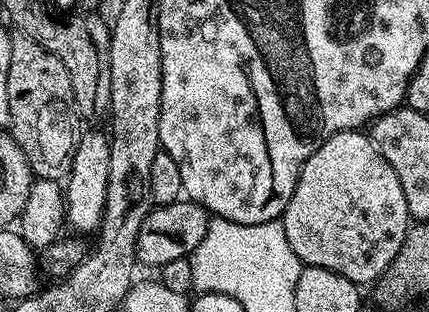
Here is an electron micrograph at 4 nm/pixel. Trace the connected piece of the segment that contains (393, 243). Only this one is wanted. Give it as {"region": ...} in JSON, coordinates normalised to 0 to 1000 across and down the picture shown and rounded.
{"region":[[[800,417],[769,436],[769,449],[713,513],[657,708],[667,769],[676,769],[676,795],[685,795],[709,853],[788,872],[788,885],[807,885],[807,897],[832,910],[874,907],[890,872],[900,872],[918,821],[928,821],[928,795],[937,795],[937,769],[956,721],[946,628],[937,619],[937,590],[928,590],[918,538],[900,526],[865,439],[839,417]]]}

